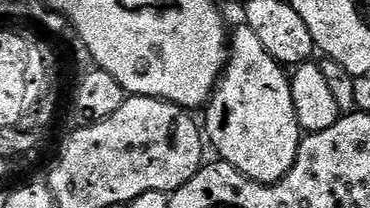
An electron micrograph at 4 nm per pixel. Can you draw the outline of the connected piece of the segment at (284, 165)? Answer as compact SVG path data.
M240 24L237 30L231 31L228 61L204 112L202 130L211 149L213 146L220 153L217 155L223 161L229 162L238 172L242 172L250 180L265 184L282 180L286 172L290 172L298 156L302 137L298 116L294 112L292 79L289 71L276 62L274 56L266 52L266 48L262 48L262 40L258 40L258 36L254 36L254 32L246 24Z

